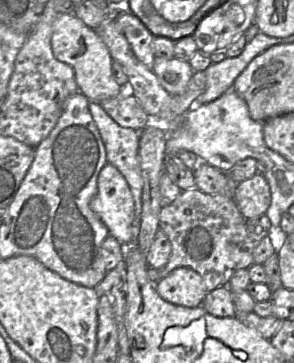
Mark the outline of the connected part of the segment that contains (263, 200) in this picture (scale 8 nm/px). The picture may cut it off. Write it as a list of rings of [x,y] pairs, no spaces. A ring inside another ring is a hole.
[[[257,172],[236,184],[234,200],[246,219],[266,214],[271,204],[271,191],[264,175]]]

